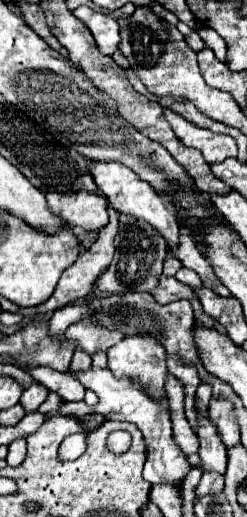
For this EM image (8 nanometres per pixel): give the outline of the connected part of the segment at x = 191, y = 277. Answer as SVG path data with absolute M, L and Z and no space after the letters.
M181 267L181 269L177 271L177 279L179 279L181 283L193 287L193 289L201 289L201 287L203 287L199 275L197 275L195 271L191 271L191 269L185 269L185 267Z

